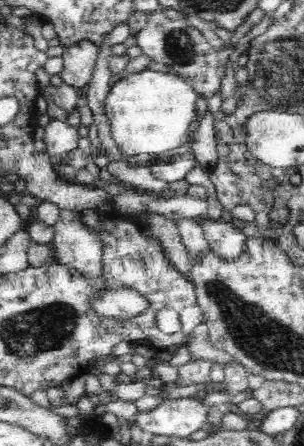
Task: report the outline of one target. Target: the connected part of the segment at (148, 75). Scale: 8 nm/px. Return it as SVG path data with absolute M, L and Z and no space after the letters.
M144 69L120 79L105 98L108 126L116 148L126 156L136 154L174 155L187 141L188 128L194 122L198 95L184 79L167 72Z

